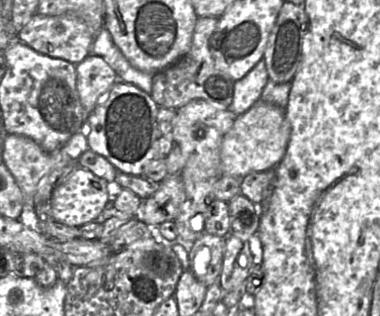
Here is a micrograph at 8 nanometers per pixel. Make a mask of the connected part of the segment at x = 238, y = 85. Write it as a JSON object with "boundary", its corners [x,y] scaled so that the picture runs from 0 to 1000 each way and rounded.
{"boundary":[[[689,184],[634,253],[618,256],[613,320],[600,345],[624,367],[645,358],[687,313],[705,256],[700,203]]]}

